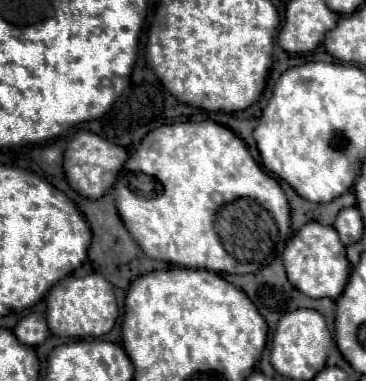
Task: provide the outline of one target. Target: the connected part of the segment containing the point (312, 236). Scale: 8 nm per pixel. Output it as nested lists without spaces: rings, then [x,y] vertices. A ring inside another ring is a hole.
[[[316,221],[306,223],[286,245],[284,251],[284,267],[288,281],[312,299],[338,299],[342,287],[346,287],[350,277],[350,261],[346,259],[346,249],[338,239],[334,227],[324,227]]]

